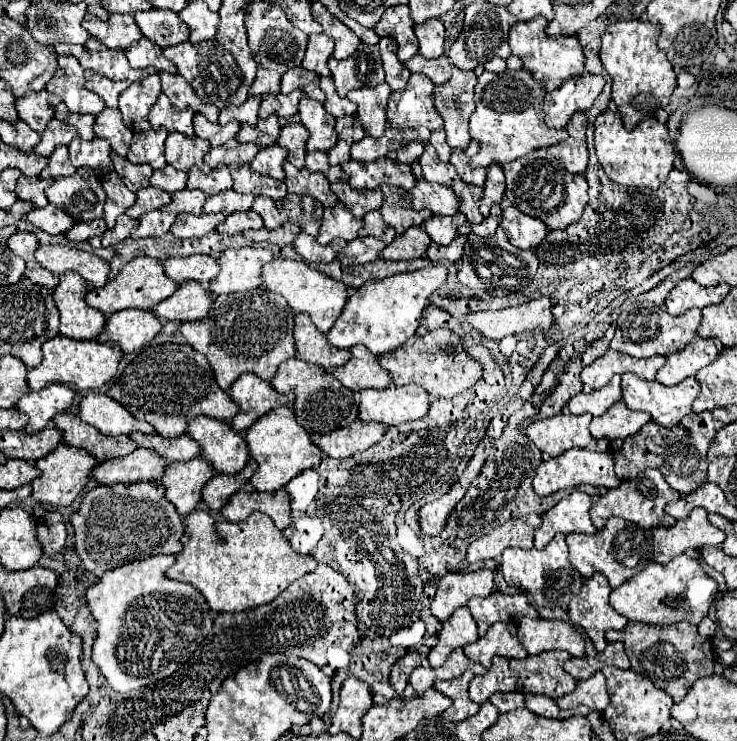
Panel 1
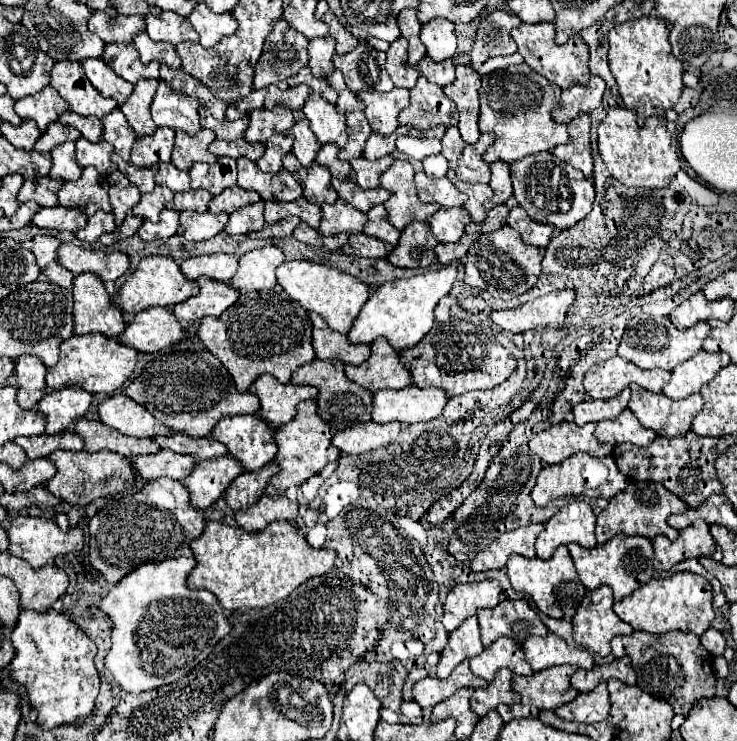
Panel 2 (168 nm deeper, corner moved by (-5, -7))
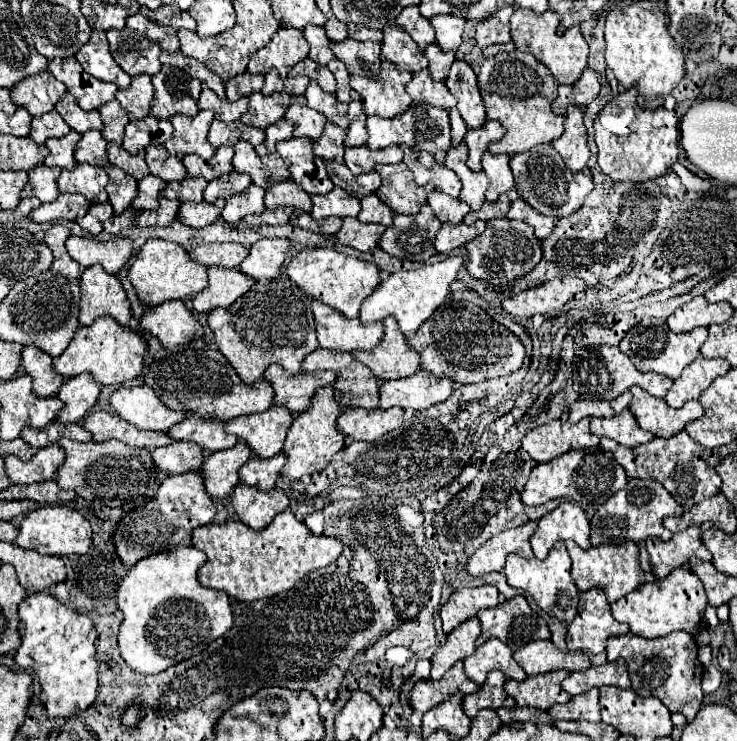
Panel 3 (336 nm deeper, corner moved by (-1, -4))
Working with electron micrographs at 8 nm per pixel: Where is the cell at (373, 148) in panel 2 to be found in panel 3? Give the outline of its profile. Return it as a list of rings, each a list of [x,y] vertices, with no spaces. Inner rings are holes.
[[[428,105],[410,107],[406,113],[402,113],[400,117],[394,117],[394,119],[368,117],[366,129],[368,129],[368,143],[366,145],[372,151],[378,151],[378,149],[384,149],[384,147],[390,147],[390,145],[410,145],[410,147],[426,149],[426,151],[432,151],[434,155],[440,155],[440,151],[446,153],[446,149],[450,145],[448,111],[428,107]]]

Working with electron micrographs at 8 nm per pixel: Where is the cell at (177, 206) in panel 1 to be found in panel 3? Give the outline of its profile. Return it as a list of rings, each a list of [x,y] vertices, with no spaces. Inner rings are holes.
[[[186,177],[184,181],[168,183],[166,189],[162,191],[162,197],[174,199],[174,201],[180,201],[180,203],[184,203],[184,201],[200,203],[206,185],[208,185],[208,181],[202,179],[202,177]]]

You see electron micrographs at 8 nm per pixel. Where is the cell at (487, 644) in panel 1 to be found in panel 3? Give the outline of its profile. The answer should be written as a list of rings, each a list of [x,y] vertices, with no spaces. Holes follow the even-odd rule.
[[[494,639],[486,641],[470,657],[464,659],[464,671],[468,679],[472,679],[478,685],[486,681],[486,675],[492,669],[500,669],[508,679],[514,681],[526,679],[524,669],[512,657],[512,649],[508,645],[502,645],[502,641],[494,641]]]

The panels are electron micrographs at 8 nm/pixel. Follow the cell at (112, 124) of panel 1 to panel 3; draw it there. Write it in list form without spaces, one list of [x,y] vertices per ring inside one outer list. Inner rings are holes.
[[[114,99],[106,105],[102,105],[100,109],[100,115],[102,115],[102,121],[104,121],[104,129],[102,129],[102,137],[108,141],[108,143],[122,143],[122,137],[124,137],[124,127],[128,123],[128,117],[124,113],[124,109],[120,107],[120,103]]]

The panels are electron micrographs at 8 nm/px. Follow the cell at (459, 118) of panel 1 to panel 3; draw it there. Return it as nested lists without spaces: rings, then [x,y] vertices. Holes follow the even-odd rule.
[[[454,61],[452,69],[446,77],[448,91],[458,99],[458,111],[468,129],[478,129],[486,121],[484,103],[480,91],[476,87],[476,73],[466,61]]]

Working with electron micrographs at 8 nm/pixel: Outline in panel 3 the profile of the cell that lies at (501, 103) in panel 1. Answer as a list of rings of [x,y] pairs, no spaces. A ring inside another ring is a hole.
[[[512,51],[486,59],[478,73],[478,89],[486,105],[486,117],[500,121],[506,129],[500,141],[488,145],[490,153],[516,155],[532,149],[534,145],[552,143],[562,135],[564,117],[550,111],[550,103],[556,99],[558,81],[554,81],[552,73],[540,61],[536,61],[532,53]]]

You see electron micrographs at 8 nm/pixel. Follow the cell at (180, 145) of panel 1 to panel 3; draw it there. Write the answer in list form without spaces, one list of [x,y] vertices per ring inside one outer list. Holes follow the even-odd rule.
[[[200,111],[196,117],[174,115],[170,119],[174,125],[174,133],[164,143],[168,153],[174,153],[174,157],[180,157],[180,159],[190,153],[196,153],[204,159],[214,157],[216,149],[206,139],[212,119],[214,119],[214,113],[210,111]]]

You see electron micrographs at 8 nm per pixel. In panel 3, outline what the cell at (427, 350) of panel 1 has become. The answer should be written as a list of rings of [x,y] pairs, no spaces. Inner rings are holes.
[[[444,303],[434,315],[408,339],[408,345],[420,355],[420,369],[436,377],[450,377],[456,383],[470,385],[512,373],[512,363],[522,363],[524,345],[520,339],[494,321],[474,303]]]

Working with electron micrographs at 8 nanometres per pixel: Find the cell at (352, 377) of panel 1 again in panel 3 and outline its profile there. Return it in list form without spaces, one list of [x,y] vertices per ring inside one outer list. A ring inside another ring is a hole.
[[[394,317],[384,319],[384,337],[374,349],[354,351],[352,355],[382,381],[404,379],[420,369],[418,353],[406,345]]]

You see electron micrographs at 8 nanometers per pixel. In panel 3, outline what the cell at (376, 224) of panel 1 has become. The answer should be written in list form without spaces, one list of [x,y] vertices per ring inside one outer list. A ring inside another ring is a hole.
[[[370,193],[370,195],[362,197],[360,203],[362,203],[362,211],[360,211],[360,215],[358,215],[358,221],[378,223],[378,225],[390,227],[392,211],[376,197],[376,193]]]

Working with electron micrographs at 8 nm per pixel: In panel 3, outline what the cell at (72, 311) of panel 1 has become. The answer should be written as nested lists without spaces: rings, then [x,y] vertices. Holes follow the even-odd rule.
[[[100,265],[88,267],[80,277],[80,325],[90,325],[98,317],[112,317],[124,327],[128,325],[132,313],[122,283],[116,275],[106,273]]]

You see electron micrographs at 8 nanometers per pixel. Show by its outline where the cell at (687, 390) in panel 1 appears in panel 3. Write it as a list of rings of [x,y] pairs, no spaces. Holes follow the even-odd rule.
[[[632,387],[632,401],[628,405],[628,409],[634,413],[638,425],[644,431],[654,433],[656,437],[672,437],[678,431],[684,429],[684,425],[692,419],[698,419],[704,415],[704,409],[700,405],[700,401],[686,401],[684,407],[674,409],[670,407],[664,399],[652,397],[650,393],[646,393],[640,387]]]

